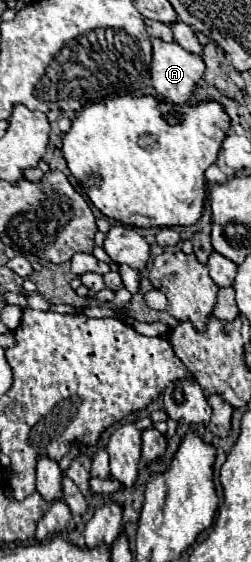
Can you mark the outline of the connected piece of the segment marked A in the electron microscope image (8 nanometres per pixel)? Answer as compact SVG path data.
M153 38L153 88L173 104L187 104L203 78L205 64L199 56L185 52L177 42L163 42Z

